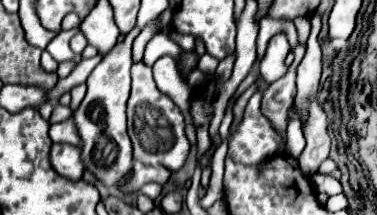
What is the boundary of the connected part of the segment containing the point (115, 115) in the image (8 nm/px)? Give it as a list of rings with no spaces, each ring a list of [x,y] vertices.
[[[134,27],[122,43],[118,43],[98,65],[96,69],[90,73],[86,85],[88,85],[88,93],[82,99],[80,107],[74,111],[74,125],[78,129],[78,135],[82,139],[82,163],[86,167],[86,171],[90,171],[94,175],[94,179],[98,179],[100,183],[104,183],[108,189],[110,187],[118,187],[130,173],[132,173],[132,143],[130,137],[126,133],[126,101],[128,101],[128,93],[130,93],[130,65],[132,65],[132,41],[134,37],[140,33],[140,27]]]

